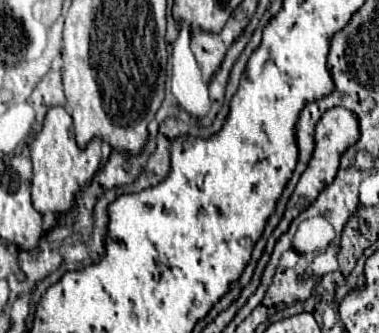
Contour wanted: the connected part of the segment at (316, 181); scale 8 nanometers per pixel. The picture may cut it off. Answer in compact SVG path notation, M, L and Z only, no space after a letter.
M331 108L331 110L327 110L327 112L323 114L323 118L321 118L321 120L317 122L317 126L315 126L315 150L313 150L313 156L311 156L305 172L301 174L301 178L299 178L299 182L297 182L297 186L295 186L295 192L291 194L291 198L289 198L289 202L287 202L287 210L285 210L279 226L275 228L273 236L267 240L267 246L265 246L265 250L263 250L263 256L261 256L259 262L257 262L257 268L255 268L255 272L253 272L251 282L241 290L239 298L237 298L231 306L243 306L243 304L247 302L247 298L255 292L255 288L259 286L259 278L261 278L261 274L263 274L263 268L267 266L269 256L271 256L271 250L273 250L275 242L279 240L279 236L289 228L291 220L297 218L297 216L319 196L319 190L323 190L323 186L327 186L327 182L333 182L333 180L335 180L335 174L337 174L337 168L339 168L339 158L341 158L343 150L347 150L347 146L353 146L357 140L359 140L359 122L355 122L355 114L351 114L349 110L343 110L343 108Z

